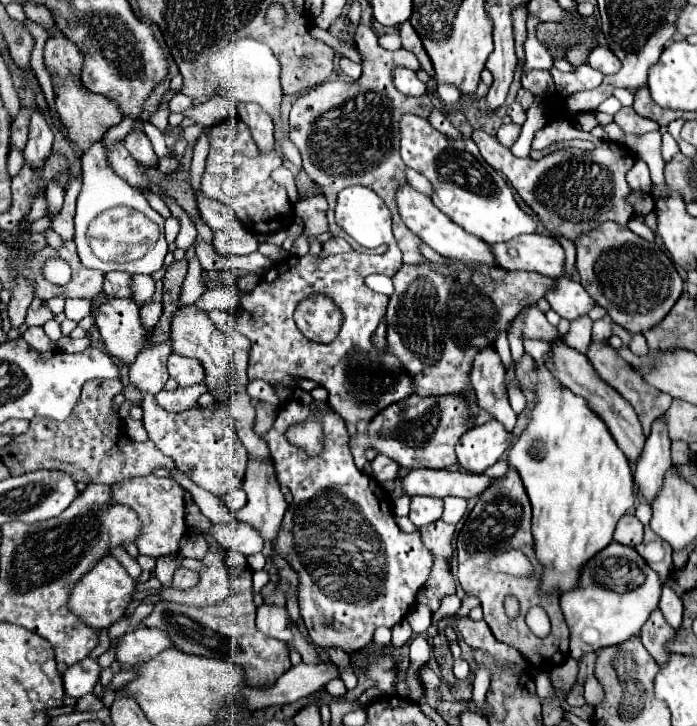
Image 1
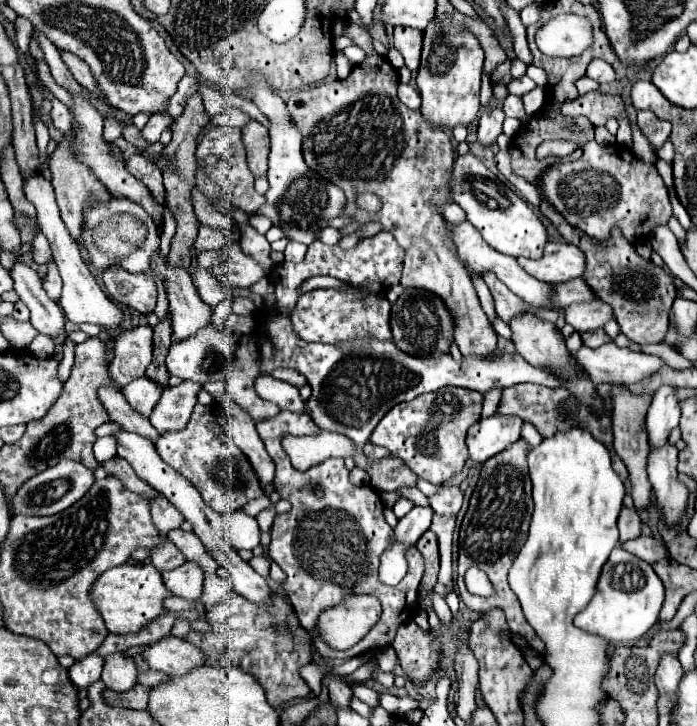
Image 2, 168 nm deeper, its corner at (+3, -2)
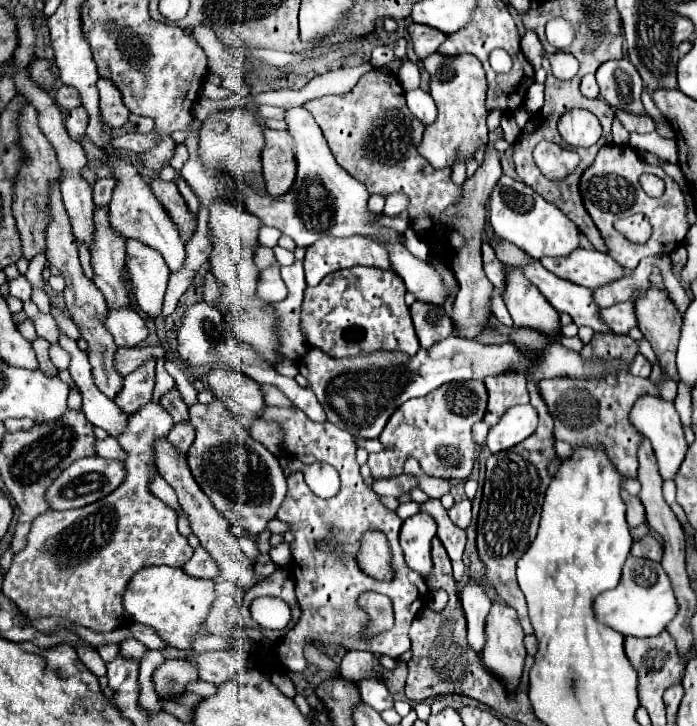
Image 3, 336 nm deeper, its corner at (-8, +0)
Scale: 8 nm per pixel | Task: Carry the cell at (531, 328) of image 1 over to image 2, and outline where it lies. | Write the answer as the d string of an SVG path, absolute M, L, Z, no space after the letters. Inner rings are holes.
M485 272L483 274L483 280L485 284L489 286L491 294L493 294L493 300L495 300L495 312L505 320L509 322L515 314L521 314L525 310L529 310L529 306L517 298L501 280L497 280L497 276L493 272Z

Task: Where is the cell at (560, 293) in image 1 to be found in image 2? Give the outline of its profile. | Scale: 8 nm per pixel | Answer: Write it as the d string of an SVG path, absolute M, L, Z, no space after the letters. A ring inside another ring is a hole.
M593 300L593 302L585 302L585 304L573 304L573 306L565 308L565 320L577 332L599 330L611 318L613 318L611 306L605 304L605 302L601 302L601 300Z

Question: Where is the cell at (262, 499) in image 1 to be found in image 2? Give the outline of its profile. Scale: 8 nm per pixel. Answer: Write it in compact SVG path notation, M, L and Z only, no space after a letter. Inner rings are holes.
M225 392L219 402L223 404L225 414L229 418L229 432L233 436L235 444L245 452L245 456L249 458L249 462L253 464L253 468L261 480L261 486L265 486L275 476L275 464L269 458L269 454L255 430L253 418L249 418L249 414L245 414L245 410L241 406L237 406L237 402L233 402L233 398L229 398L229 392Z

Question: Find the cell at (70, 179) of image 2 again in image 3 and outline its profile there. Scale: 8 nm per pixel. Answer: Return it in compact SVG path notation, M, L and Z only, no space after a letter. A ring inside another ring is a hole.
M108 204L94 208L92 222L94 222L94 240L92 240L92 244L88 248L90 248L90 262L92 262L92 268L94 268L94 284L102 290L108 308L112 308L112 304L128 306L128 292L126 292L126 286L122 284L124 256L126 256L126 238L122 238L112 228Z

